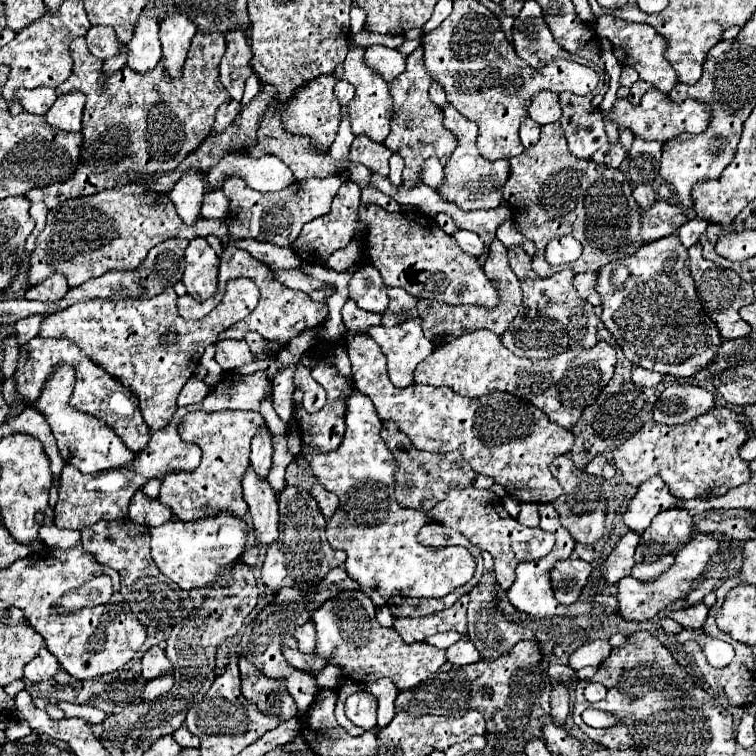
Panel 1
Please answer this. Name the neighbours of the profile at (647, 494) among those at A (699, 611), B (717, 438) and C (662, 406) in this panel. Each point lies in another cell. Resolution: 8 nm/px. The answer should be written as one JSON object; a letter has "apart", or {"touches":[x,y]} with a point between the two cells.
{"A":"apart","B":{"touches":[664,482]},"C":"apart"}

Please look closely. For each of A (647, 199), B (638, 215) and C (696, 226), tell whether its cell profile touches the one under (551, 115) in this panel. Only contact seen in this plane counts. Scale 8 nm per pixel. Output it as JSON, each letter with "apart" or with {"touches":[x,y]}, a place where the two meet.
{"A":"apart","B":{"touches":[549,122]},"C":"apart"}

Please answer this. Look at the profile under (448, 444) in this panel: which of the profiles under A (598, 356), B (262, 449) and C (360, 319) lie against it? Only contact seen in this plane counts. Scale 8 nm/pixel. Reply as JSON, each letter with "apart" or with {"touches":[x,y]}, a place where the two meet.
{"A":{"touches":[491,392]},"B":"apart","C":{"touches":[356,332]}}

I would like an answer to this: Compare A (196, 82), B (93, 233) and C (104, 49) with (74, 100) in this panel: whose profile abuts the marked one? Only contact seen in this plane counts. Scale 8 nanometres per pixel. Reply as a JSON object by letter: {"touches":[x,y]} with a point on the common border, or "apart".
{"A":{"touches":[83,106]},"B":"apart","C":"apart"}

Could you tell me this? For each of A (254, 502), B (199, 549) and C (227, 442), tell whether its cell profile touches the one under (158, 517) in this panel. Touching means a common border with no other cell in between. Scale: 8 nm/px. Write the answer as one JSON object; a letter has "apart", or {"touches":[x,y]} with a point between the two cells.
{"A":"apart","B":{"touches":[162,524]},"C":{"touches":[168,506]}}

